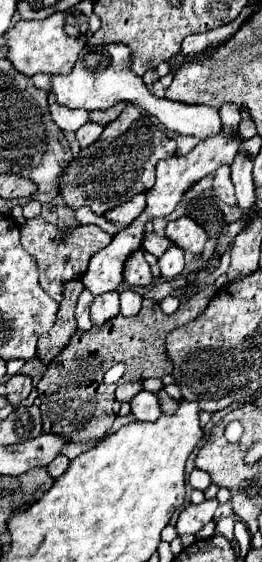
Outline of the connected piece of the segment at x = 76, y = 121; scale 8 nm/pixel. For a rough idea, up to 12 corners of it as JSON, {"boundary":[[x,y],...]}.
{"boundary":[[49,94],[53,122],[65,132],[77,132],[89,120],[87,110],[61,106]]}

